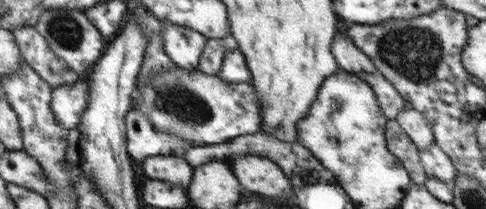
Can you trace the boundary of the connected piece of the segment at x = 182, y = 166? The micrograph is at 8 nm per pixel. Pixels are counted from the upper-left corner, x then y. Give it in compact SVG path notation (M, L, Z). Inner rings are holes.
M171 155L149 157L140 166L145 179L171 181L175 185L190 187L196 177L196 168L187 161Z

